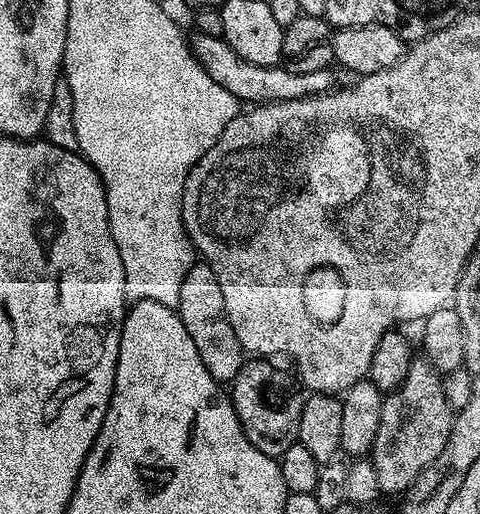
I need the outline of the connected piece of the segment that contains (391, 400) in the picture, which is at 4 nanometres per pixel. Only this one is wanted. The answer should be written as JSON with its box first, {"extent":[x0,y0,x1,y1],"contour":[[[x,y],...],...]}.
{"extent":[368,359,456,494],"contour":[[[414,359],[400,388],[385,394],[380,411],[380,431],[376,431],[376,443],[368,454],[376,467],[376,479],[380,479],[383,494],[405,494],[420,471],[444,451],[456,413],[450,408],[448,399],[444,399],[442,379],[443,374],[429,361]]]}

